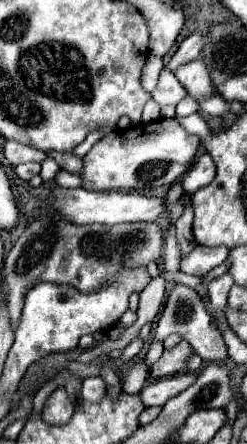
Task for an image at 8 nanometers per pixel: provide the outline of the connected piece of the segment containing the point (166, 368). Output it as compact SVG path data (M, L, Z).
M180 341L172 349L164 349L162 357L150 367L150 377L160 379L168 375L180 375L188 371L188 359L192 355L192 347L186 341Z

